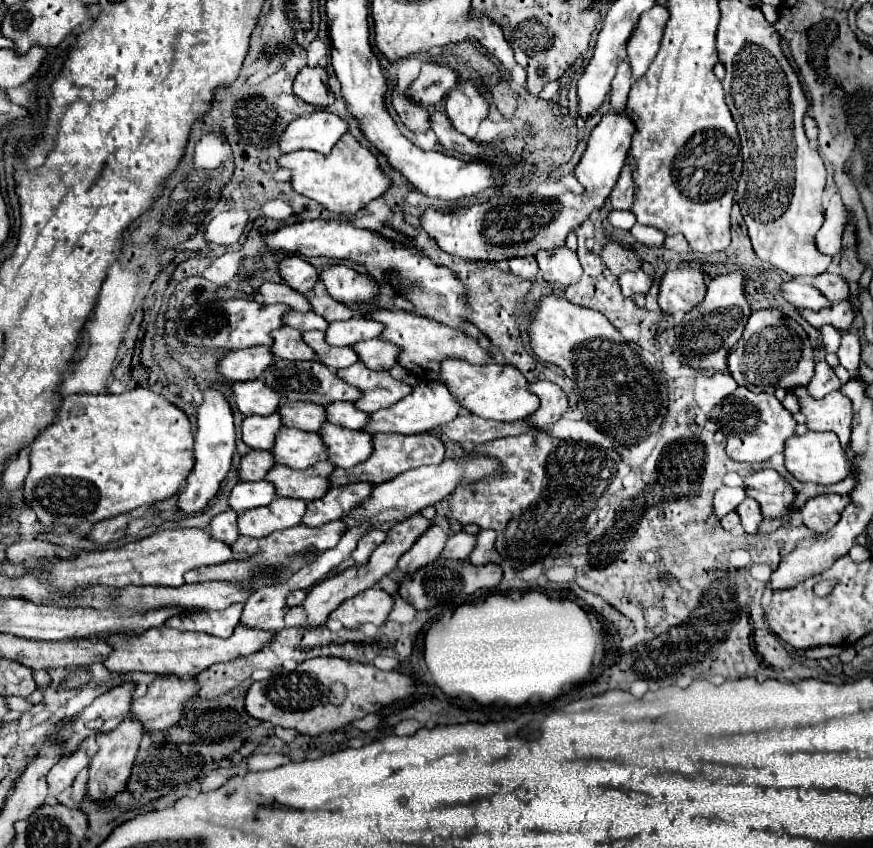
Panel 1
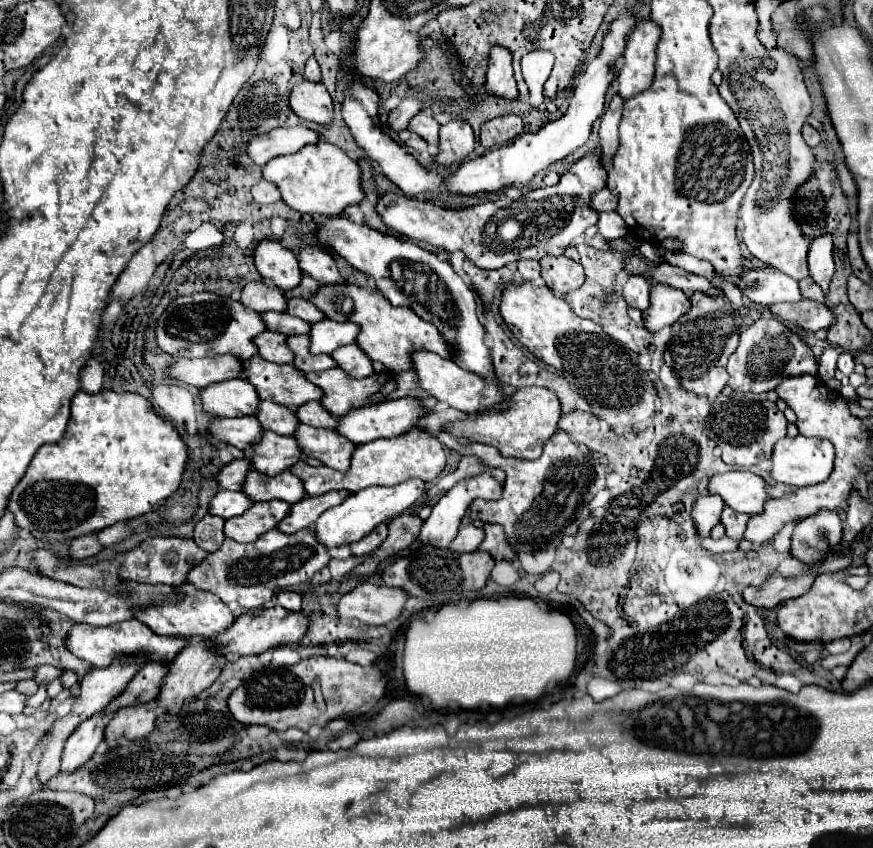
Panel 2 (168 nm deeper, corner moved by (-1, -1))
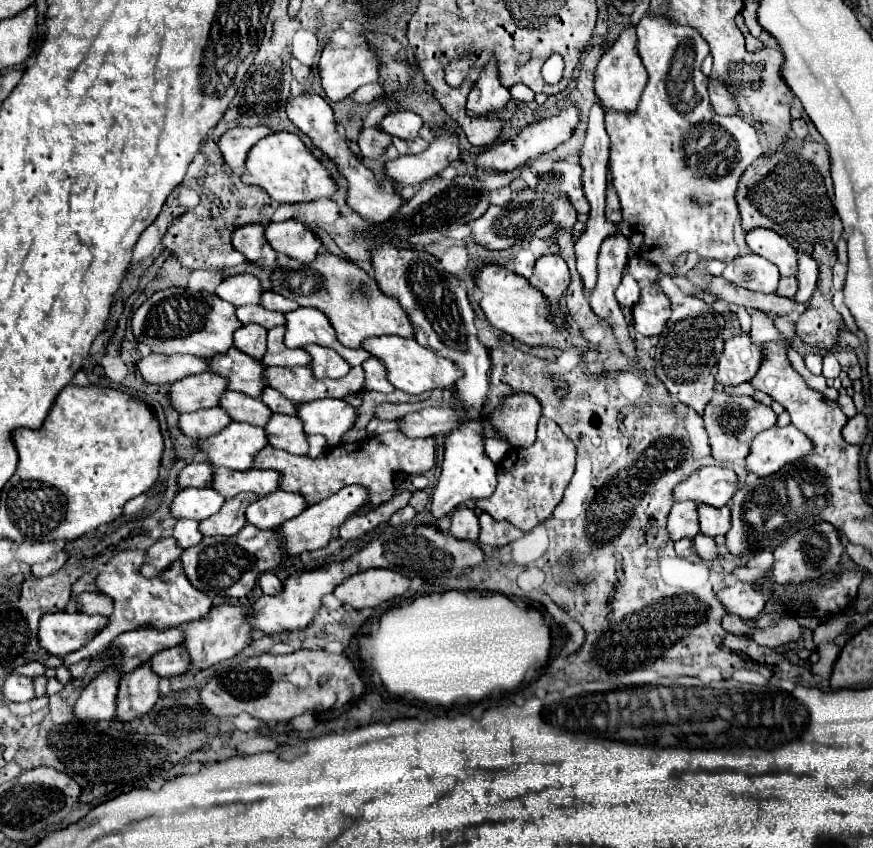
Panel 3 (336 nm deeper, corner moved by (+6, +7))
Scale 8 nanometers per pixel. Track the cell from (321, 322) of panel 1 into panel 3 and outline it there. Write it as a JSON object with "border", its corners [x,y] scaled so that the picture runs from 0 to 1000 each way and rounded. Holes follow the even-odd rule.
{"border":[[[289,358],[270,363],[270,373],[277,382],[293,380],[293,382],[302,384],[305,389],[321,384],[321,382],[328,382],[328,373],[323,368],[312,368],[312,366],[305,366],[302,361],[289,361]]]}

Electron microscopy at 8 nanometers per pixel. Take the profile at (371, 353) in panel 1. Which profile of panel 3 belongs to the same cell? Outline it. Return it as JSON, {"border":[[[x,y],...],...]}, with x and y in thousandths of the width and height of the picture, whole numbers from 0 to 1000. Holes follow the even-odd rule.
{"border":[[[353,406],[348,408],[348,413],[355,415],[357,420],[357,436],[362,446],[392,446],[399,441],[399,436],[403,434],[385,413],[380,410],[371,410],[364,406]]]}

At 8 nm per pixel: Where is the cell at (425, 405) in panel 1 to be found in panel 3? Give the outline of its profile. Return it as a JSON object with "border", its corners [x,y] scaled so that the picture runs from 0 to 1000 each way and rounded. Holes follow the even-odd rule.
{"border":[[[371,469],[360,474],[348,474],[341,479],[341,493],[348,498],[348,509],[353,512],[369,512],[376,517],[376,526],[387,526],[389,514],[405,505],[405,498],[410,493],[410,483],[401,479],[396,472],[389,469]]]}

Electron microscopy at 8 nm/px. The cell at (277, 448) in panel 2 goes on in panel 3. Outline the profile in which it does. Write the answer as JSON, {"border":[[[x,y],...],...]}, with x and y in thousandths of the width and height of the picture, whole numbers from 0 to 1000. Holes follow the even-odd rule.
{"border":[[[266,498],[261,505],[257,505],[257,509],[227,519],[227,526],[229,531],[238,533],[238,542],[247,550],[286,554],[296,533],[307,526],[307,514],[298,502]]]}

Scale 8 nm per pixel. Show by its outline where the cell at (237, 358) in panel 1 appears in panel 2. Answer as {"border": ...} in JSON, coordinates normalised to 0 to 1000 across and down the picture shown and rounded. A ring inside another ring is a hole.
{"border":[[[265,417],[228,422],[228,425],[203,422],[189,439],[198,448],[205,448],[216,455],[235,458],[237,453],[244,453],[244,450],[274,446],[276,443],[276,425]]]}

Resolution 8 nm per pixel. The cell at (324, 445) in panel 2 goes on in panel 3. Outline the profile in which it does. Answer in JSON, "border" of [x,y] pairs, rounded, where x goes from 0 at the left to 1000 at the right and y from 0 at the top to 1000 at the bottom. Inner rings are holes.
{"border":[[[314,488],[312,498],[305,502],[309,526],[328,531],[332,535],[353,535],[353,512],[346,505],[341,491]]]}

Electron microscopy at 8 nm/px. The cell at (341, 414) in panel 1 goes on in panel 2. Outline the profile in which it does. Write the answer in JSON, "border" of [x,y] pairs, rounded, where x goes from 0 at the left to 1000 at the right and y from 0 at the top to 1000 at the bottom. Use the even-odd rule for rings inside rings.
{"border":[[[365,474],[345,476],[342,481],[338,481],[338,488],[342,491],[347,500],[354,500],[361,505],[384,505],[386,502],[386,493],[372,486],[372,481]]]}

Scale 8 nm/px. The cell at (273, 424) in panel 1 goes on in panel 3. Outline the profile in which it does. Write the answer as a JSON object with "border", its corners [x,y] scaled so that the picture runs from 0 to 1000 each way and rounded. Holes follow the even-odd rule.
{"border":[[[247,479],[241,483],[208,488],[204,495],[204,502],[208,505],[211,512],[229,519],[229,517],[241,517],[252,512],[263,498],[266,493],[261,491],[261,486],[254,479]]]}

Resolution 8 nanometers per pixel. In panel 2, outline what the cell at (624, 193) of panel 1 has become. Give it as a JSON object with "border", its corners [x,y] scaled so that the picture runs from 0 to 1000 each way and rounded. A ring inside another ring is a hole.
{"border":[[[691,222],[688,226],[682,226],[682,231],[677,231],[677,245],[682,245],[684,250],[700,250],[707,245],[704,238],[704,229],[700,229],[695,222]]]}

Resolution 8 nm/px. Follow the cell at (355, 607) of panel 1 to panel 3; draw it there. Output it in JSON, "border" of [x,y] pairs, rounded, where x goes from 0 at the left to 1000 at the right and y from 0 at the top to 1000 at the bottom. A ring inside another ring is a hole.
{"border":[[[419,672],[401,679],[383,693],[383,703],[392,712],[401,712],[405,719],[431,717],[449,705],[460,703],[470,691],[470,684],[449,672]]]}

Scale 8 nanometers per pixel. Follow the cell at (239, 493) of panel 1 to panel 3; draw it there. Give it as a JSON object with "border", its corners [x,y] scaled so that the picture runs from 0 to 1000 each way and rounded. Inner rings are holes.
{"border":[[[243,573],[238,575],[211,575],[204,580],[204,585],[197,592],[197,608],[208,613],[208,611],[222,611],[222,613],[234,613],[243,606],[247,606],[259,587],[245,578]]]}

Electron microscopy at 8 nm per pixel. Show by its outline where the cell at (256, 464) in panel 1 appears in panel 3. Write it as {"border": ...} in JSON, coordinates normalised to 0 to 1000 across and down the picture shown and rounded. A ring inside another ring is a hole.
{"border":[[[241,545],[215,547],[204,561],[204,571],[208,575],[215,575],[215,573],[231,575],[231,573],[241,573],[243,571],[243,561],[245,561],[245,547],[241,547]]]}

